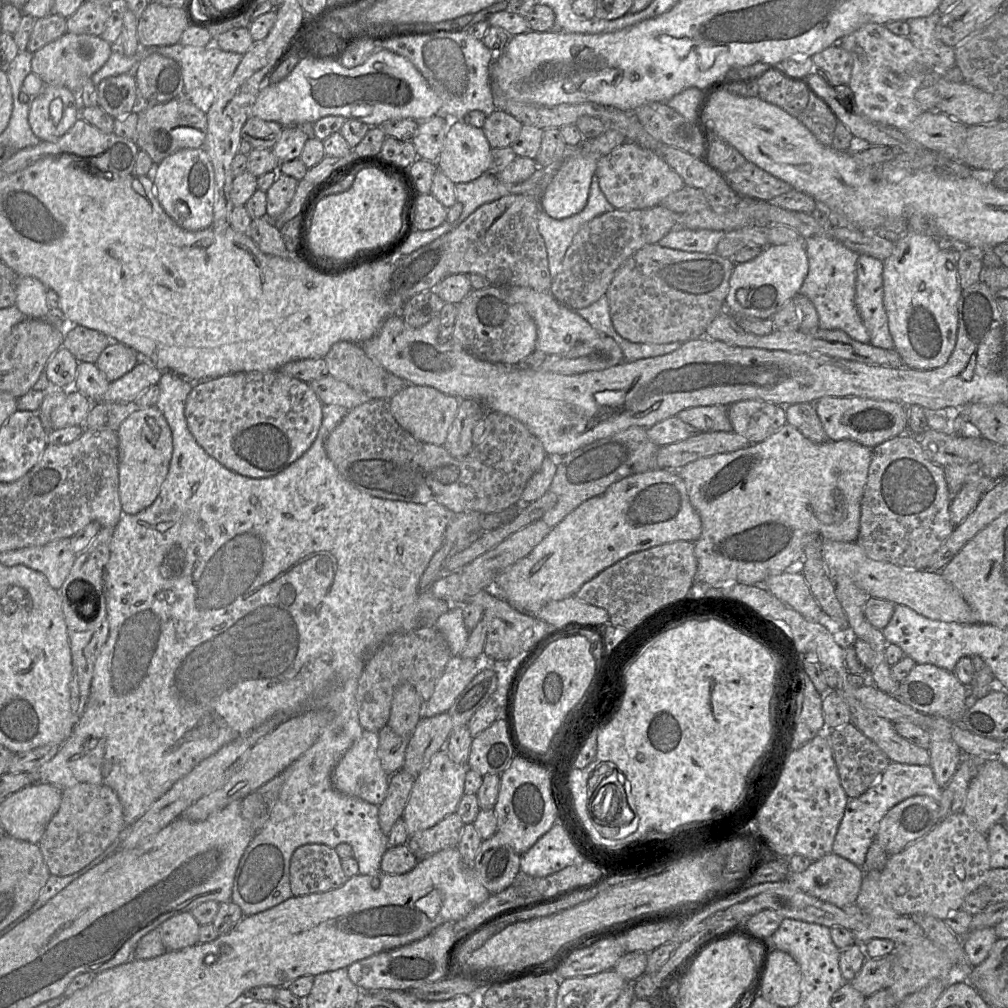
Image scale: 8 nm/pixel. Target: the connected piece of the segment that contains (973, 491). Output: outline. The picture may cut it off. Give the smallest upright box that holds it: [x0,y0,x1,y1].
[949,472,994,526]

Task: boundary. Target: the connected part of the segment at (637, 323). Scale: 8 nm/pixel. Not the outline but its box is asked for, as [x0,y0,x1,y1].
[607,243,734,344]

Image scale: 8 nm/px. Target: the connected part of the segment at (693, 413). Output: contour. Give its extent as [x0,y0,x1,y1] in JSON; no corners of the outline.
[676,406,732,432]

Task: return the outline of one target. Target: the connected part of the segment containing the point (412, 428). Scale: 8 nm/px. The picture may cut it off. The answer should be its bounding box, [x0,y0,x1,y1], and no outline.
[389,384,460,445]

